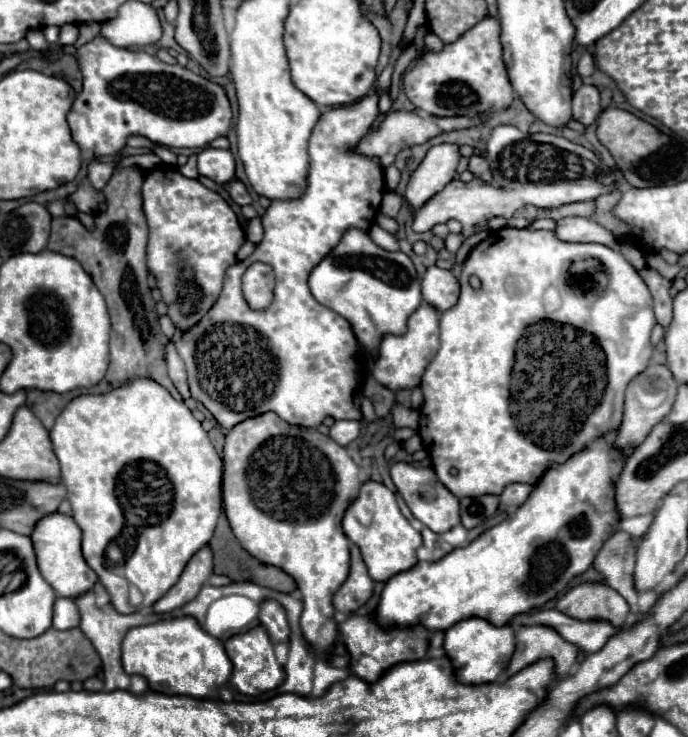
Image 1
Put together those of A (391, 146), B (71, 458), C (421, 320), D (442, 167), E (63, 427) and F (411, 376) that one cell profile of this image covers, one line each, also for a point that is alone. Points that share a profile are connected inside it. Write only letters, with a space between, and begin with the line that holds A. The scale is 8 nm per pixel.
A
B E
C F
D

